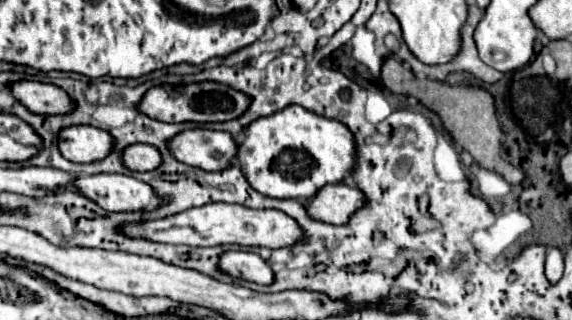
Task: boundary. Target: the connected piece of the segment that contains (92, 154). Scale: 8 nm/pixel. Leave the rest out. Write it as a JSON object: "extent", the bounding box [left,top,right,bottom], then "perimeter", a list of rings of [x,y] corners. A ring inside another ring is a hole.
{"extent":[57,125,113,163],"perimeter":[[[71,125],[61,129],[57,137],[57,147],[61,155],[75,163],[93,163],[109,155],[113,147],[113,137],[91,125]]]}

